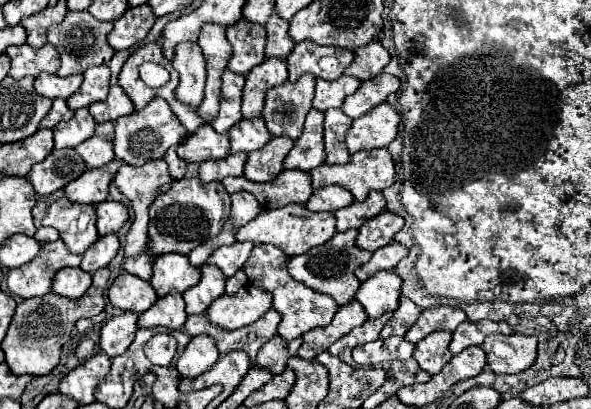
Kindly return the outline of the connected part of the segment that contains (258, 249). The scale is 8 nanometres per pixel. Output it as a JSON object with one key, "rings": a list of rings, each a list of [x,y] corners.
{"rings":[[[259,244],[253,248],[243,270],[245,270],[251,286],[263,288],[273,294],[273,308],[282,317],[277,332],[282,338],[290,341],[313,328],[327,326],[333,320],[339,304],[335,304],[335,300],[331,300],[331,296],[315,292],[315,290],[295,282],[287,272],[287,264],[289,264],[289,256],[285,252],[281,252],[277,246]]]}

